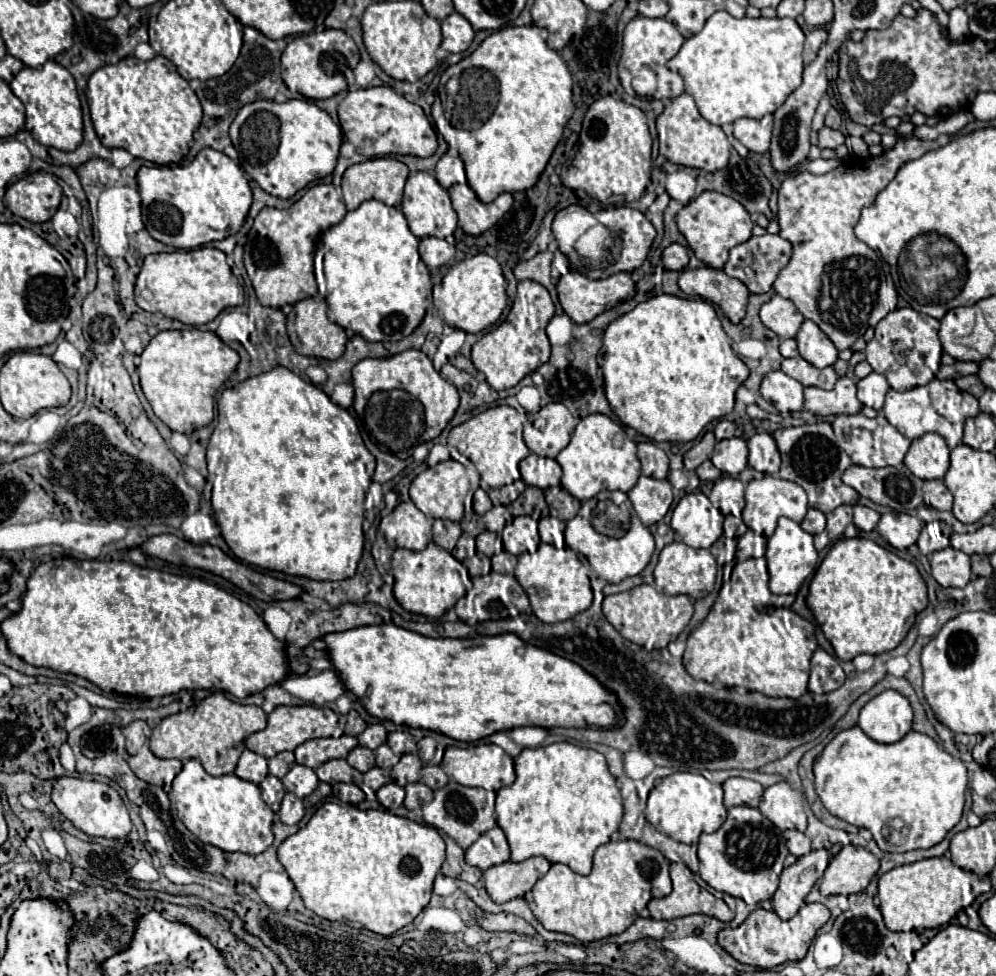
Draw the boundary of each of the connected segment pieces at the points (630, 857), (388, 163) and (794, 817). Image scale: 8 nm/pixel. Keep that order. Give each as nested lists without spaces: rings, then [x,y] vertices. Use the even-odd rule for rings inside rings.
[[[610,841],[596,849],[592,873],[586,877],[562,863],[554,863],[531,889],[534,899],[529,906],[534,917],[548,931],[568,933],[584,943],[600,941],[624,933],[640,917],[640,911],[650,899],[666,897],[672,891],[669,865],[670,861],[660,851],[642,845],[640,841]]]
[[[393,156],[375,157],[348,167],[342,177],[342,191],[344,191],[344,201],[348,211],[356,209],[362,201],[368,199],[378,199],[386,205],[400,207],[406,179],[408,179],[408,167]]]
[[[780,781],[764,791],[760,807],[764,817],[768,817],[780,831],[786,829],[806,829],[806,813],[802,805],[800,791],[792,789],[786,781]]]

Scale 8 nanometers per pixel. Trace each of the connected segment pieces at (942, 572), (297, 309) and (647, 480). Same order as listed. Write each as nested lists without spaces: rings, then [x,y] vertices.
[[[946,547],[930,555],[932,577],[942,587],[966,587],[972,581],[970,557],[962,551]]]
[[[308,297],[294,305],[294,311],[288,315],[288,335],[294,349],[306,357],[320,357],[320,359],[338,359],[346,349],[346,331],[328,319],[328,305],[322,297]]]
[[[642,475],[638,479],[638,483],[634,485],[634,489],[628,491],[628,497],[630,497],[640,521],[646,527],[650,527],[650,525],[662,521],[664,515],[668,513],[668,509],[672,505],[672,485],[666,479],[658,481],[658,479]]]

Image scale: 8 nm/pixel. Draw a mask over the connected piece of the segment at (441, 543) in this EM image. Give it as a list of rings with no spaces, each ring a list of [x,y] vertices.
[[[436,519],[434,521],[434,543],[446,551],[452,551],[462,535],[462,529],[460,529],[460,523],[456,521],[448,521],[448,519]]]

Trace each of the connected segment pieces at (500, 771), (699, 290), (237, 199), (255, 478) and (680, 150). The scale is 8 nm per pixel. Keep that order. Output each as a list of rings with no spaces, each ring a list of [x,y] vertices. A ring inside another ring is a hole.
[[[484,743],[484,745],[470,745],[470,747],[448,747],[444,751],[444,759],[440,763],[442,771],[450,777],[450,781],[466,785],[466,787],[482,787],[488,791],[500,791],[508,787],[516,779],[514,759],[504,753],[498,745]]]
[[[700,267],[700,269],[684,269],[678,279],[680,289],[690,297],[702,297],[706,301],[716,303],[730,321],[738,323],[744,317],[748,289],[738,279],[728,277],[720,269]]]
[[[210,147],[202,149],[186,165],[142,166],[136,175],[136,181],[138,181],[138,191],[142,197],[144,227],[156,241],[168,247],[176,247],[176,249],[196,249],[210,241],[220,241],[230,235],[236,235],[252,205],[252,189],[242,169],[238,167],[238,163],[232,161],[226,153],[214,151]]]
[[[276,367],[268,373],[250,377],[246,381],[238,383],[236,387],[224,389],[224,393],[218,399],[218,425],[208,443],[206,462],[208,477],[212,481],[214,517],[218,517],[218,525],[222,525],[224,541],[228,543],[230,551],[240,561],[262,567],[262,569],[282,571],[286,575],[300,575],[300,577],[308,577],[308,579],[316,579],[316,581],[340,581],[340,579],[348,579],[356,573],[356,565],[362,557],[362,545],[364,545],[364,533],[362,533],[364,497],[372,483],[376,459],[366,449],[354,417],[340,405],[332,403],[330,397],[320,387],[306,383],[302,377],[298,377],[296,373],[292,373],[286,367]]]
[[[682,93],[680,97],[674,97],[666,103],[666,107],[656,120],[656,128],[659,153],[668,161],[676,165],[704,169],[704,171],[718,171],[728,165],[732,145],[726,133],[722,131],[720,125],[712,125],[700,115],[694,99],[688,93]]]

